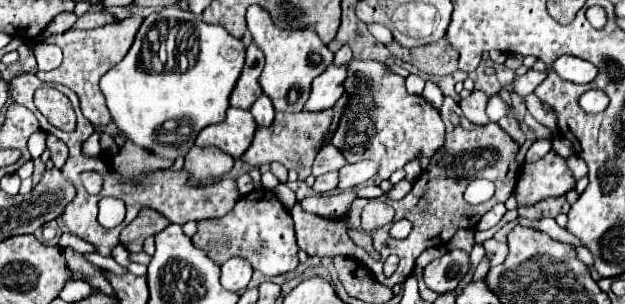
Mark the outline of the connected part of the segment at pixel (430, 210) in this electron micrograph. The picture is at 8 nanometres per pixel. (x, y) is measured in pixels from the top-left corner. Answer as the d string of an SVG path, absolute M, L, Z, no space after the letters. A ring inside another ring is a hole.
M443 97L443 107L441 107L441 117L449 119L451 111L455 111L461 117L461 125L453 129L451 123L447 123L447 133L445 133L445 145L437 149L433 155L431 163L423 169L419 179L413 183L413 189L403 201L393 203L395 207L395 221L399 219L409 219L413 223L413 231L409 233L409 247L405 247L403 241L399 241L397 247L381 247L383 261L395 253L399 257L399 267L397 271L387 279L383 277L383 271L375 271L377 281L381 281L387 287L393 287L395 283L403 283L415 265L415 259L421 251L437 245L445 245L459 229L473 229L479 219L499 201L505 201L513 189L513 183L519 177L519 169L515 167L515 155L517 155L517 143L497 125L497 123L487 123L487 125L475 125L463 115L459 104L451 97ZM475 179L489 179L495 183L495 195L487 203L481 205L469 205L463 199L463 193L467 185ZM437 185L441 185L441 195L437 193Z

